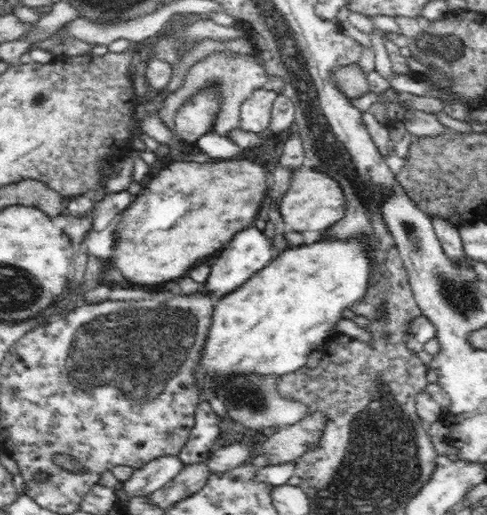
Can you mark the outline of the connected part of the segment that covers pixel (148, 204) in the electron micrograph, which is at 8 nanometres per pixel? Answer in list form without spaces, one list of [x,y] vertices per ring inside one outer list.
[[[240,159],[240,161],[218,161],[218,163],[194,163],[193,161],[174,161],[171,162],[167,168],[164,168],[154,176],[144,189],[144,193],[138,194],[132,197],[130,205],[124,209],[124,217],[116,223],[117,229],[114,232],[114,267],[124,271],[122,275],[128,277],[128,281],[132,283],[146,283],[146,285],[158,285],[158,283],[164,283],[164,281],[172,281],[172,279],[178,279],[178,277],[184,277],[192,267],[200,265],[200,261],[204,261],[206,257],[212,257],[212,255],[206,255],[206,253],[216,253],[220,249],[224,249],[238,231],[246,229],[248,225],[254,223],[258,211],[260,211],[260,205],[266,197],[266,191],[268,191],[268,171],[262,163],[256,163],[256,161],[250,161],[250,159]]]

